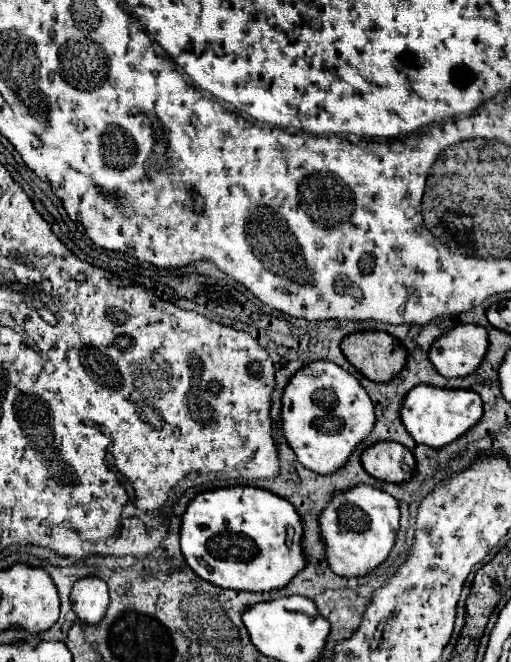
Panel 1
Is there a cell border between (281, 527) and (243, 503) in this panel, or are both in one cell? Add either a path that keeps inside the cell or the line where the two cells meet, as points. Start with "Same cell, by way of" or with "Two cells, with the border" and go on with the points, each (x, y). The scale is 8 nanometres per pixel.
Same cell, by way of (261, 515)

